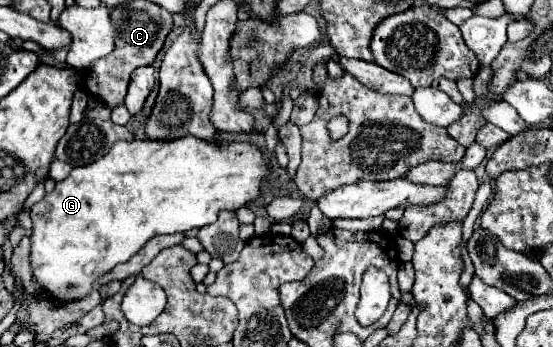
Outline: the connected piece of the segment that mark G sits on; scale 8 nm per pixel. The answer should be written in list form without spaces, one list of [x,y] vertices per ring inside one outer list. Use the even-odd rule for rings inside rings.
[[[184,136],[184,138],[176,138],[176,140],[168,140],[168,142],[160,142],[160,140],[120,140],[116,142],[110,152],[84,166],[84,168],[74,168],[62,182],[56,182],[56,188],[46,194],[38,204],[32,206],[30,218],[32,218],[32,268],[34,268],[34,280],[46,288],[50,292],[50,296],[54,296],[60,302],[68,302],[74,298],[84,298],[90,294],[92,284],[104,276],[106,272],[110,272],[116,264],[120,262],[128,262],[152,236],[156,234],[176,234],[176,232],[186,232],[190,228],[202,228],[206,224],[216,222],[218,212],[222,210],[238,210],[242,206],[250,206],[254,204],[260,196],[262,196],[262,188],[264,182],[270,180],[272,176],[272,168],[274,168],[274,160],[258,146],[252,144],[250,140],[244,138],[236,138],[236,140],[224,140],[224,142],[214,142],[214,140],[202,140],[202,138],[192,138],[192,136]]]

